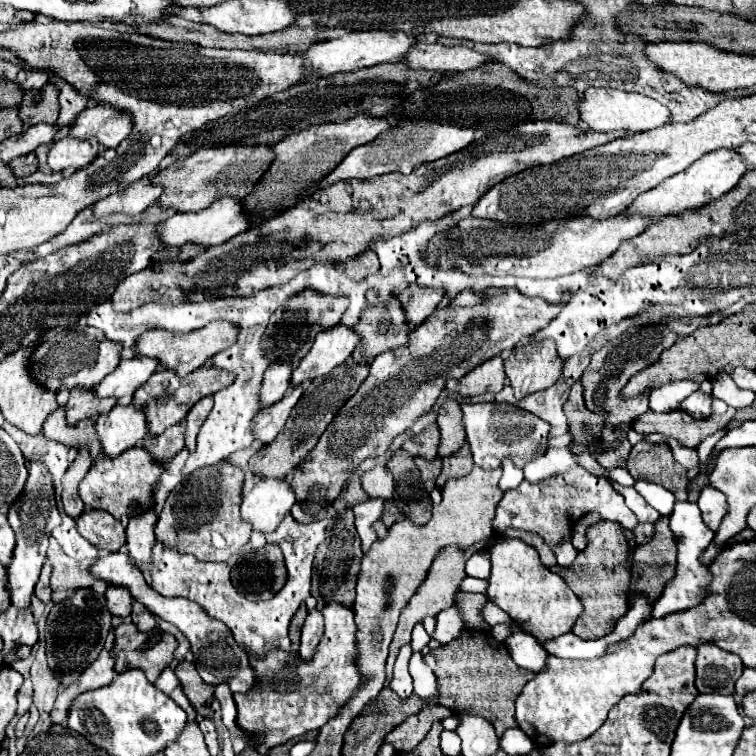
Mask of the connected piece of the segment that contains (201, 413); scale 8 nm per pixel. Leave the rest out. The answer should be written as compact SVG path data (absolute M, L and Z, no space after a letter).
M204 397L200 399L186 415L186 421L184 421L184 427L186 427L186 449L192 451L196 447L196 435L198 435L198 429L200 425L206 421L208 413L212 409L212 397Z

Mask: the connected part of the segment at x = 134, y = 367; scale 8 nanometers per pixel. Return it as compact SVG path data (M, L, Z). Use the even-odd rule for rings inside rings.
M130 357L126 361L120 361L116 371L106 375L96 387L96 397L116 397L122 399L126 395L132 395L156 369L156 361L148 357Z

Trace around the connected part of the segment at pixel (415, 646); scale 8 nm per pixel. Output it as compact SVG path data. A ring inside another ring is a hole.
M418 623L414 627L414 633L412 633L412 641L410 641L410 647L412 647L412 653L418 653L424 649L424 645L428 645L430 641L430 635L424 631L424 627Z

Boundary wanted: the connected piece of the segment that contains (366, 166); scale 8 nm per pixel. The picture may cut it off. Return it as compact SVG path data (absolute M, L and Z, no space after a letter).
M412 121L412 123L408 123L408 125L398 125L398 127L392 127L390 131L380 133L372 143L352 149L352 151L344 157L344 163L340 163L340 165L318 185L318 189L328 187L328 185L340 181L340 179L350 179L350 177L370 179L370 177L376 177L376 175L392 173L392 171L400 171L400 173L406 173L406 175L408 175L408 173L412 173L412 169L414 169L416 165L442 159L442 157L446 157L446 155L450 155L450 153L456 153L456 151L468 147L472 141L474 141L474 129L460 129L460 127L454 127L454 125L438 125L438 123L432 123L432 121Z

